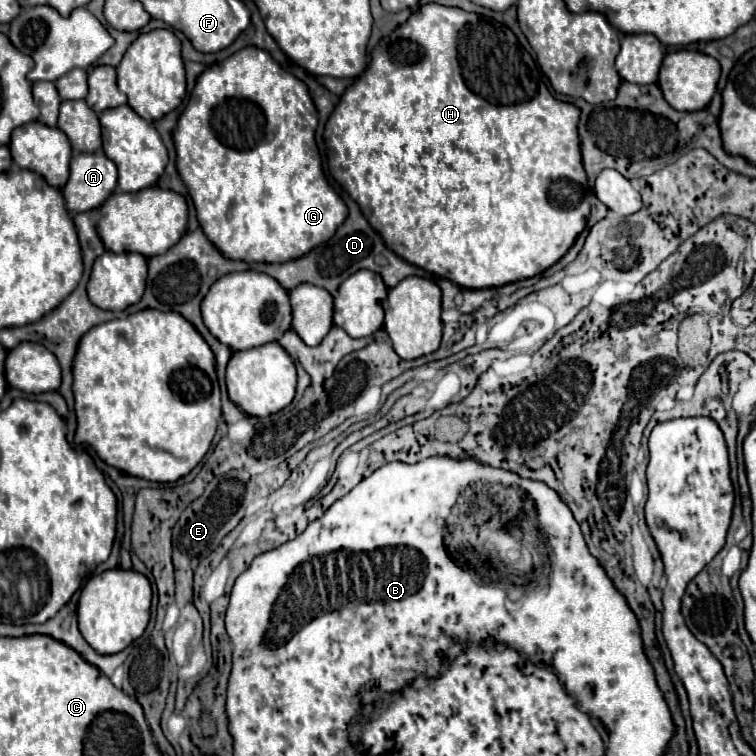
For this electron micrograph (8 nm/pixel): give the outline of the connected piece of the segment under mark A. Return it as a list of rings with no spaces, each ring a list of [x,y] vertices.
[[[102,152],[76,154],[70,162],[70,178],[62,188],[70,212],[98,208],[116,190],[116,164]]]

